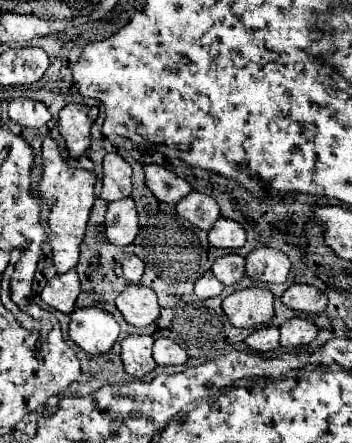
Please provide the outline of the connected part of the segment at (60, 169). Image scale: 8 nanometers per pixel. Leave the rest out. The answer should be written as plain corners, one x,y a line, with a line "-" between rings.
51,137
43,139
41,147
41,157
43,157
43,175
39,181
38,194
46,200
50,208
57,201
57,207
51,209
49,213
49,245
53,251
53,265
57,273
67,273
73,269
79,261
79,245
85,237
85,225
89,221
89,213
95,203
93,187
95,187
95,173
87,169
75,169
69,167
57,149
57,143

